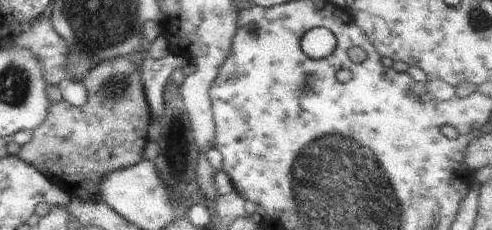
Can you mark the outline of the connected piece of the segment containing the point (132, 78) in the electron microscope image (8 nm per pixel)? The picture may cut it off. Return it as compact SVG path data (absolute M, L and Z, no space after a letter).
M118 56L118 58L112 58L112 60L104 60L104 62L100 62L100 64L94 64L94 68L82 78L82 84L88 91L88 100L86 100L86 104L84 104L84 106L72 106L72 104L64 100L52 102L50 108L48 108L46 120L44 120L36 130L33 130L32 140L21 146L17 156L20 160L28 162L30 166L34 166L46 180L49 180L52 184L61 188L62 192L66 192L70 199L82 198L82 200L86 200L86 202L102 202L102 196L100 196L100 180L102 180L102 176L108 174L108 172L120 170L120 168L130 168L130 166L134 166L138 164L138 162L141 162L143 152L149 142L148 128L152 121L152 116L146 100L139 64L132 62L131 58L128 56Z

